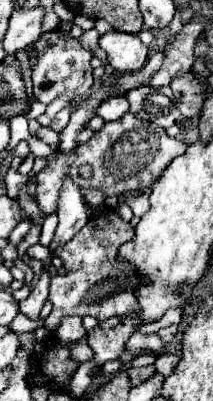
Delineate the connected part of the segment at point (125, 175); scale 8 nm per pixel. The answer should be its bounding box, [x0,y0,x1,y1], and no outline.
[36,114,186,216]

